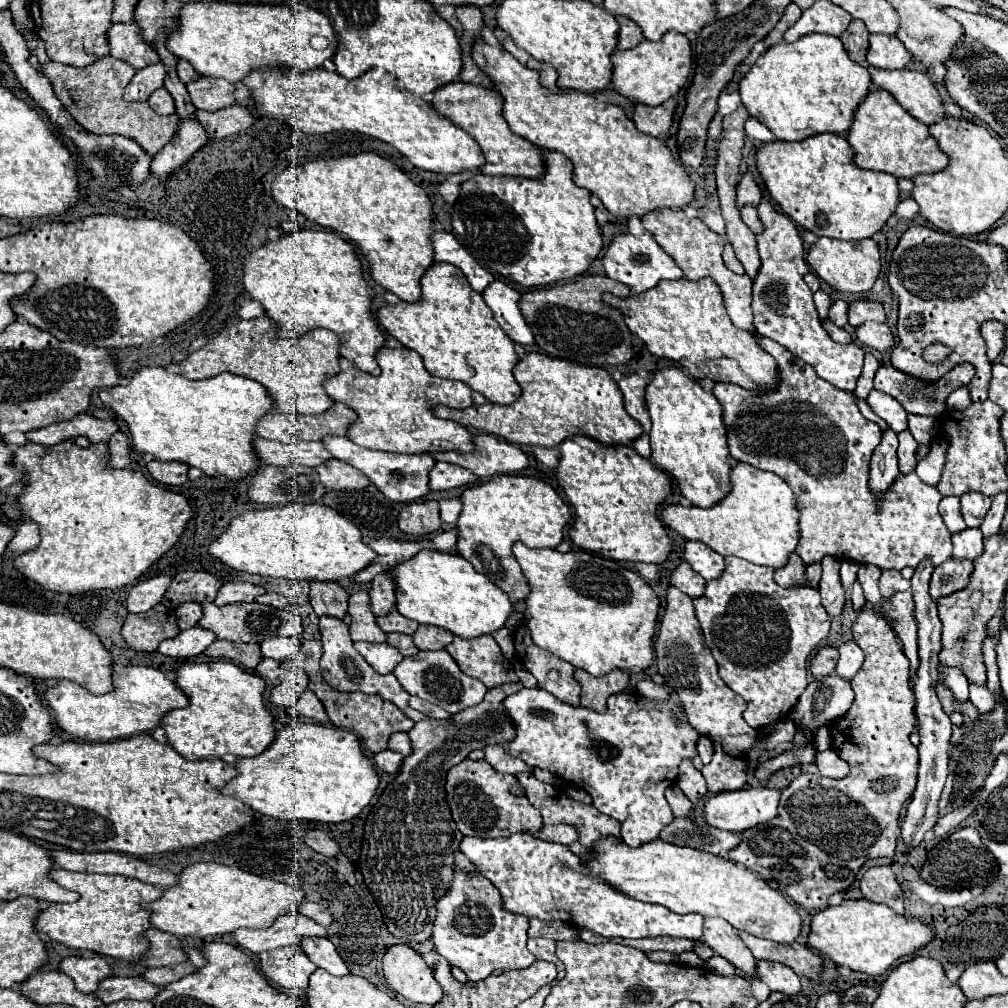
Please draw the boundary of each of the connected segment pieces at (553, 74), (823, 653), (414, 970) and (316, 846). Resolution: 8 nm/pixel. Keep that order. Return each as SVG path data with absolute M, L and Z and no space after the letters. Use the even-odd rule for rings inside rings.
M529 58L529 60L527 60L527 66L529 66L529 68L535 68L535 70L541 74L541 84L543 84L543 86L547 86L547 88L553 90L553 92L559 90L559 88L557 88L557 78L559 78L559 76L557 76L557 70L553 70L549 64L543 64L543 62L535 60L535 58Z
M821 646L817 650L817 654L813 656L813 660L811 660L811 674L817 680L833 674L835 666L837 666L837 658L839 658L839 654L833 646Z
M407 944L387 948L383 956L383 976L395 992L411 1002L433 1006L443 998L443 990L433 978L433 972Z
M311 830L311 832L307 832L305 844L307 844L309 848L313 848L315 852L327 856L327 858L337 858L337 854L341 852L339 844L337 844L331 836L327 836L325 832L321 832L321 830Z

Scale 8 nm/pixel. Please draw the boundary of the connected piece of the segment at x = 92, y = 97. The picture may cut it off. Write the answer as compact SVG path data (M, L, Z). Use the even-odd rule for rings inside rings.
M101 58L87 68L73 68L59 62L41 64L39 72L43 72L51 84L55 94L61 98L63 106L71 112L71 116L89 132L95 134L119 134L125 138L133 138L149 156L155 156L173 136L179 126L177 114L159 116L151 110L147 102L125 102L123 90L135 76L135 70L117 58ZM69 98L75 102L77 108L69 108Z

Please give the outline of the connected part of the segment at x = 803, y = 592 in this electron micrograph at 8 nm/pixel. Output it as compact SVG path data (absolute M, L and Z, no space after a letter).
M727 556L723 578L707 582L705 594L693 602L705 642L719 664L721 680L747 702L747 710L743 712L745 722L761 730L771 722L787 718L807 686L807 656L829 634L829 616L821 604L819 590L809 586L781 588L773 580L773 568Z

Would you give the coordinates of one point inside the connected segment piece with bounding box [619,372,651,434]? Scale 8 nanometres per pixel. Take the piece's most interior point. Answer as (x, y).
(633, 386)

